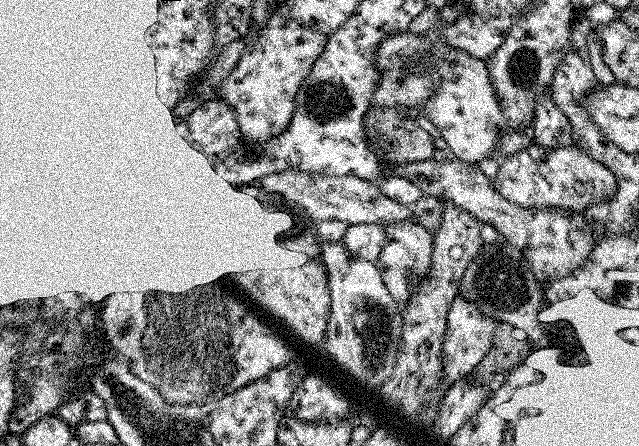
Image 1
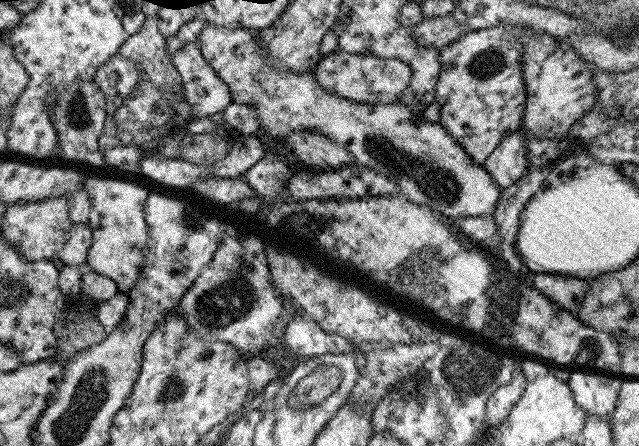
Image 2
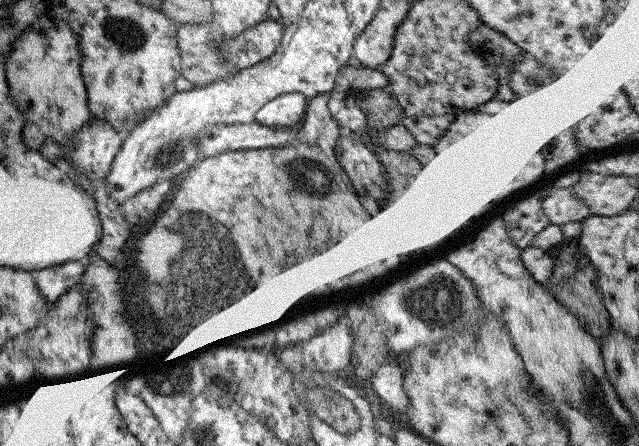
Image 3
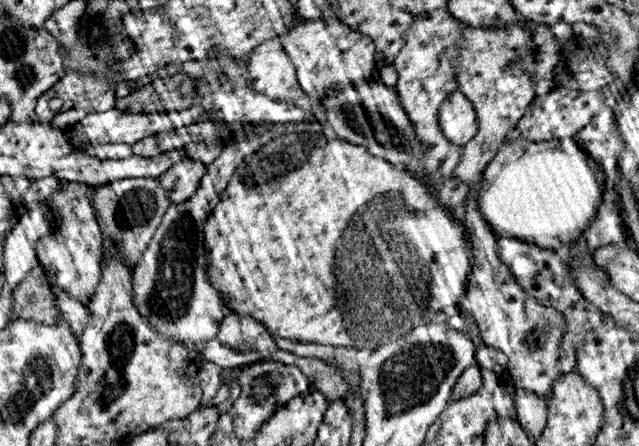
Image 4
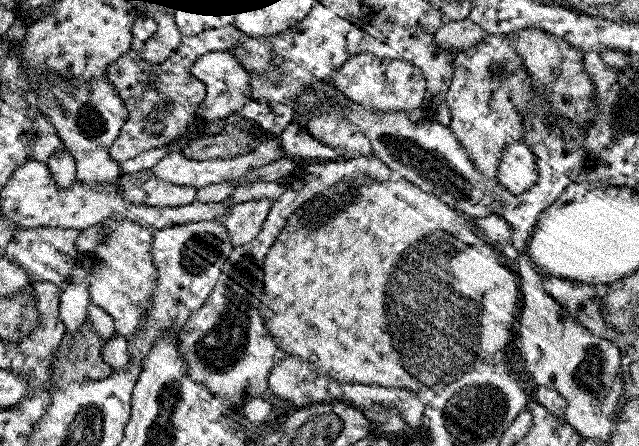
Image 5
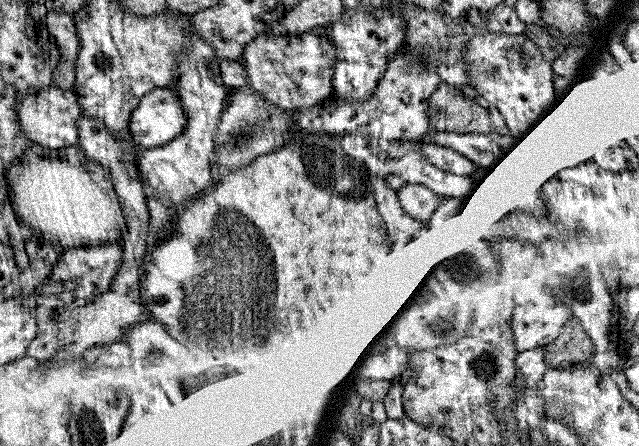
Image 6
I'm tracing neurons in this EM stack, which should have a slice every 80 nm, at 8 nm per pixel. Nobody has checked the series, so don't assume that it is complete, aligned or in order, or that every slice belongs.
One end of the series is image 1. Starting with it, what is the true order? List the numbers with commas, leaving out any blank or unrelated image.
1, 6, 4, 5, 2, 3

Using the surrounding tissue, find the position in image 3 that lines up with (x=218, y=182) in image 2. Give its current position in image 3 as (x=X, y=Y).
(x=378, y=133)

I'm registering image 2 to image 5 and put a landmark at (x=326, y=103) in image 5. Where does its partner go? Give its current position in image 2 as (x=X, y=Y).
(x=300, y=106)

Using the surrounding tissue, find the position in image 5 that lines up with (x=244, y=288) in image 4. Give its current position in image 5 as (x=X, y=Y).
(x=297, y=321)

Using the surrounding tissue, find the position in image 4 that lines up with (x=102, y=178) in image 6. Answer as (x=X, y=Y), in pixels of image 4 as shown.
(x=496, y=173)

